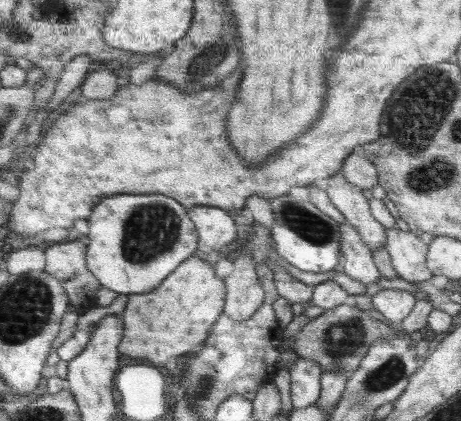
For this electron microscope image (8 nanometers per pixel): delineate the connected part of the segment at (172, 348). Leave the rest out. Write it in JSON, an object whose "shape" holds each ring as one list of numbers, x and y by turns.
{"shape":[[195,257,183,261,175,274,151,293,127,295,129,302,121,319,125,336,119,352,124,358,129,356,133,360,166,367,167,360,177,360,177,356,183,356,205,342,209,328,225,309,226,284,215,278,207,260]]}

